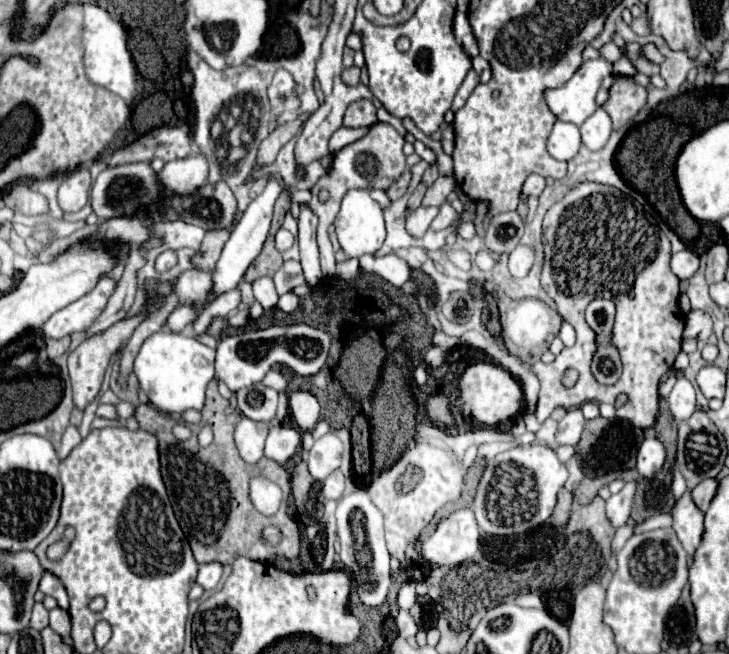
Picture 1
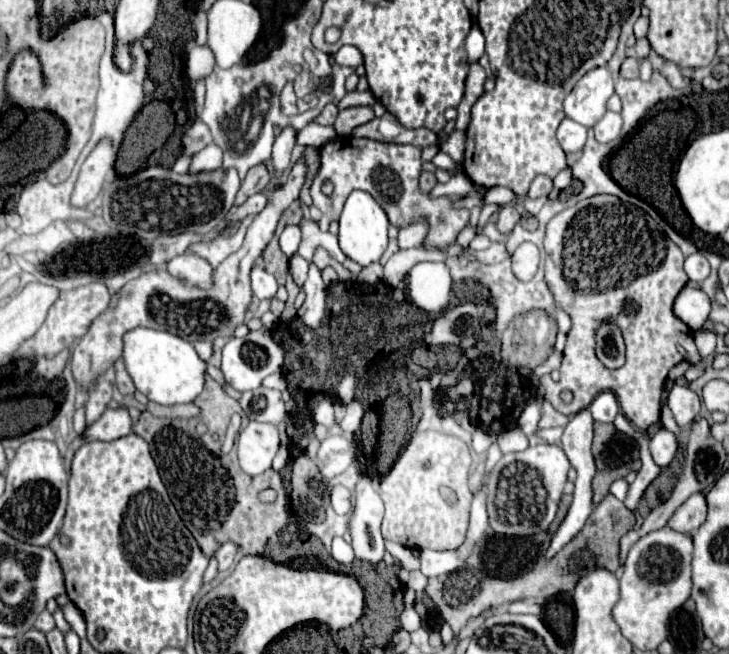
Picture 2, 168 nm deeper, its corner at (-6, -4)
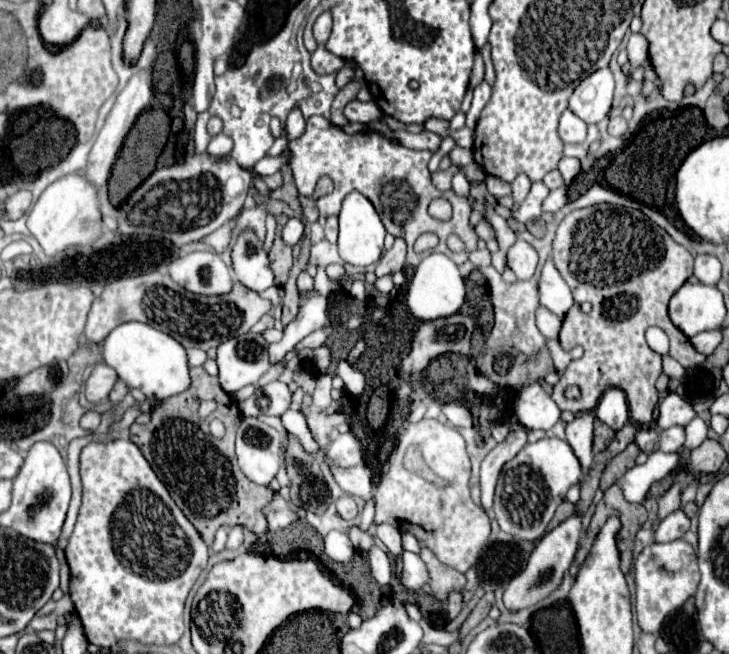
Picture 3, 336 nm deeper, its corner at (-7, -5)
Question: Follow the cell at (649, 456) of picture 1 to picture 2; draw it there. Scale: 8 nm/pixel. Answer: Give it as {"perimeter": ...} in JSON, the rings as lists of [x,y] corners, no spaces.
{"perimeter":[[[661,428],[653,438],[651,438],[651,454],[653,454],[653,460],[657,466],[665,468],[669,466],[669,462],[673,460],[677,452],[677,438],[671,430],[667,428]]]}

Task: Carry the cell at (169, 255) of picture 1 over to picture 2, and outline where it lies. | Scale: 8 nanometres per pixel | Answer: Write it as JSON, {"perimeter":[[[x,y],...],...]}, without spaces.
{"perimeter":[[[185,252],[181,256],[175,256],[169,264],[167,270],[171,276],[187,280],[189,284],[197,286],[197,288],[211,288],[213,286],[213,266],[191,252]]]}

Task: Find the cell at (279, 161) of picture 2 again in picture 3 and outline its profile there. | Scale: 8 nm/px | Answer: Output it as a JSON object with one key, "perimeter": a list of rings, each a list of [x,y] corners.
{"perimeter":[[[298,107],[288,115],[284,129],[286,129],[288,141],[292,141],[292,139],[296,139],[296,137],[300,137],[300,135],[304,133],[304,129],[306,129],[306,121],[304,121],[304,117],[302,117],[302,113],[300,113]]]}

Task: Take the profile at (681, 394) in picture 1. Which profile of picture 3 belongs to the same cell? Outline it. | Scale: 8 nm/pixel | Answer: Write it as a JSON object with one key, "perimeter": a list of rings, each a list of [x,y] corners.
{"perimeter":[[[668,393],[668,397],[660,403],[658,409],[660,409],[660,417],[656,421],[658,429],[668,429],[674,425],[684,427],[696,417],[692,403],[684,401],[684,397],[680,397],[678,393]]]}

